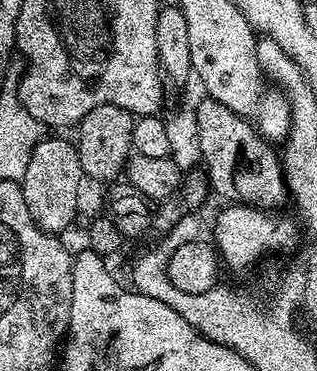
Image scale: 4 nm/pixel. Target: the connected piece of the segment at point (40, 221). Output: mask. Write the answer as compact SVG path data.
M61 135L51 136L54 136L51 140L50 137L42 139L36 146L36 150L32 150L32 162L28 162L28 170L24 170L24 178L20 183L24 194L24 203L28 206L28 214L32 214L32 222L36 222L36 226L40 230L62 234L75 223L73 220L78 216L78 191L82 188L84 177L77 147L71 141L69 144L68 141L61 140L58 137Z

